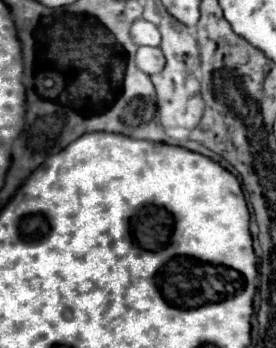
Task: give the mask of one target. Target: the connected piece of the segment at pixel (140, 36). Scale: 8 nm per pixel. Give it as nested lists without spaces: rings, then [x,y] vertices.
[[[142,18],[136,20],[132,24],[130,34],[132,34],[132,40],[136,46],[158,46],[160,44],[160,32],[148,20],[142,20]]]

